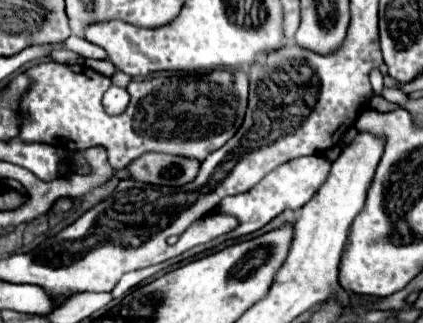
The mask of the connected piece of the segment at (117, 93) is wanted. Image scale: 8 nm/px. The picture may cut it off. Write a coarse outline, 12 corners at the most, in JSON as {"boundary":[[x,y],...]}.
{"boundary":[[110,86],[102,100],[108,114],[122,114],[130,94]]}

